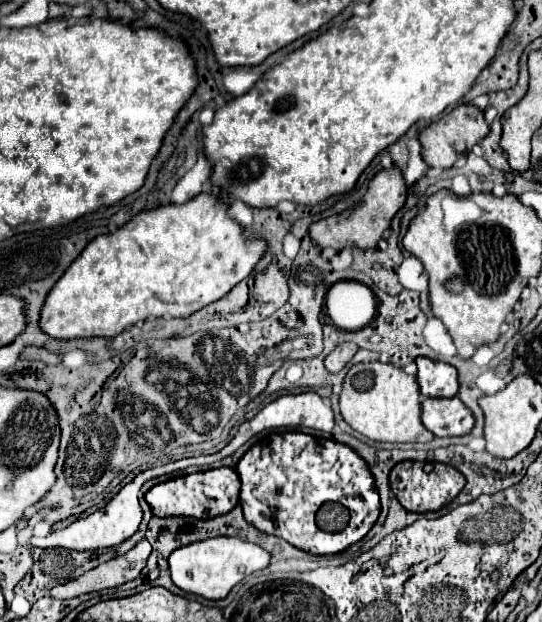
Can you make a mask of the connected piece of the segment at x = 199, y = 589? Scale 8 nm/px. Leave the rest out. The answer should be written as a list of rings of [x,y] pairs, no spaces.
[[[215,537],[199,543],[189,543],[185,547],[175,549],[169,555],[169,571],[173,583],[191,595],[199,595],[205,599],[225,599],[229,591],[247,575],[265,569],[271,557],[265,549],[241,541],[237,537]]]

